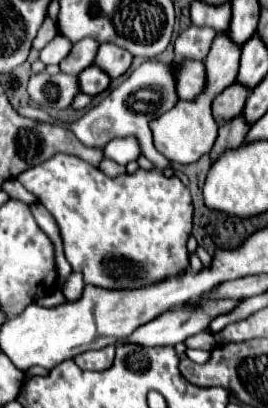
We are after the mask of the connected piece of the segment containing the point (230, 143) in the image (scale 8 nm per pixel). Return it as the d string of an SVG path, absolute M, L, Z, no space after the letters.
M236 115L234 119L226 121L220 129L218 129L218 139L212 147L212 161L216 161L220 157L220 153L226 149L226 147L238 147L244 139L246 139L246 133L250 131L250 123L244 119L244 115Z

